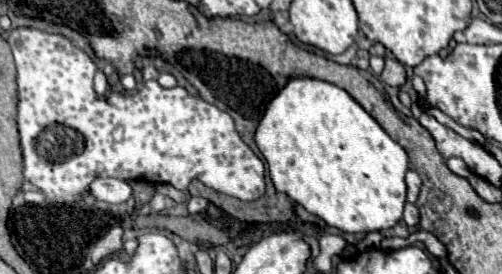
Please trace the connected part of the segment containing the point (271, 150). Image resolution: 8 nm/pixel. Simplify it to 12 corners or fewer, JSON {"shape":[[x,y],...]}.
{"shape":[[288,78],[256,144],[328,226],[402,218],[408,154],[344,88]]}

